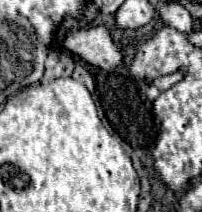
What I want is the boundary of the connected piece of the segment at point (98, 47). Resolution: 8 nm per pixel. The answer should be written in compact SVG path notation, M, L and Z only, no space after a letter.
M91 26L71 32L63 40L64 49L83 62L101 70L113 70L123 62L121 50L113 44L105 26Z

